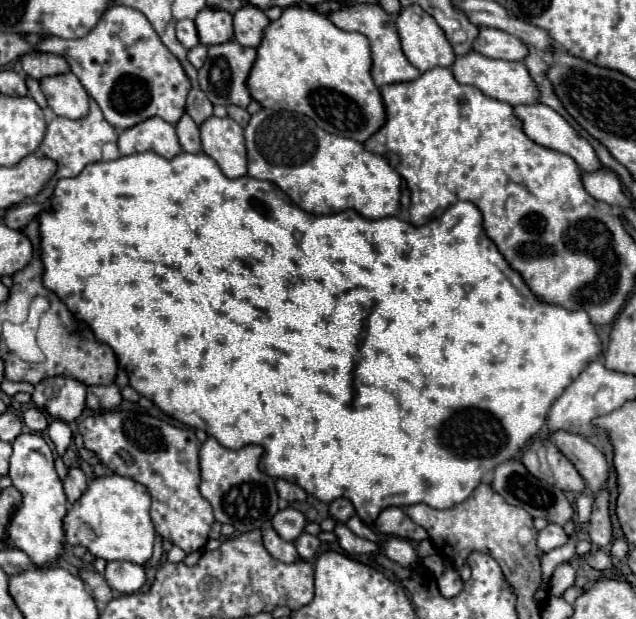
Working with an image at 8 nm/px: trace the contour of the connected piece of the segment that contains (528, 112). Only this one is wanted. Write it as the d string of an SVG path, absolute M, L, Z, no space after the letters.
M532 104L532 106L514 106L514 116L522 122L522 130L524 134L534 140L536 144L544 146L544 148L550 148L550 150L556 150L556 152L562 152L562 154L568 154L578 166L580 170L584 172L592 172L592 170L598 170L600 164L598 164L598 158L592 150L592 146L588 144L586 138L582 138L558 112L554 112L550 106L544 106L544 104Z

